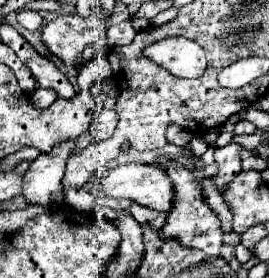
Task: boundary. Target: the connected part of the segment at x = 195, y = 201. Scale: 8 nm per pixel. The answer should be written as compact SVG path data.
M159 158L157 160L161 168L167 170L167 174L171 176L173 184L175 184L175 204L171 208L171 212L167 214L167 222L161 228L161 236L163 238L177 238L181 240L183 246L191 246L191 248L199 248L209 256L219 256L221 246L223 246L223 230L221 230L221 220L217 218L217 214L207 206L207 202L203 202L201 196L201 188L195 182L195 174L185 170L179 162L173 162L169 158Z

